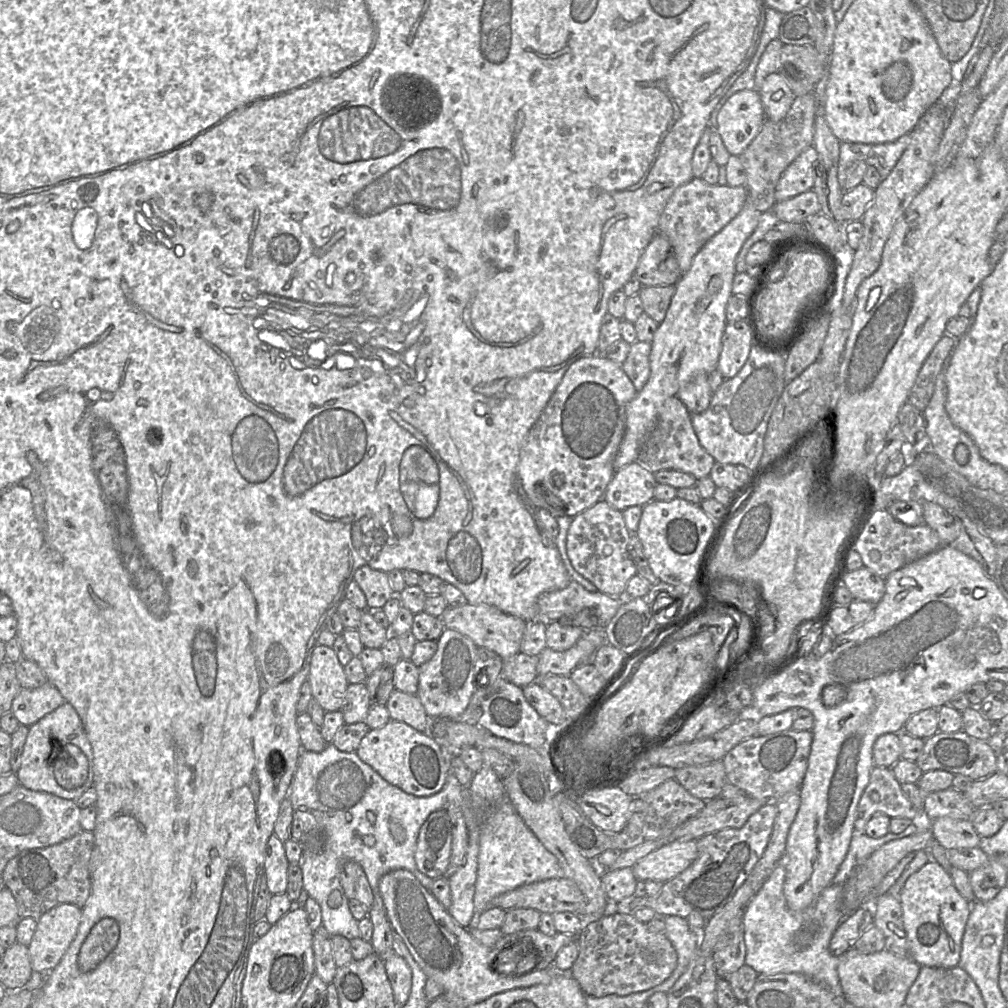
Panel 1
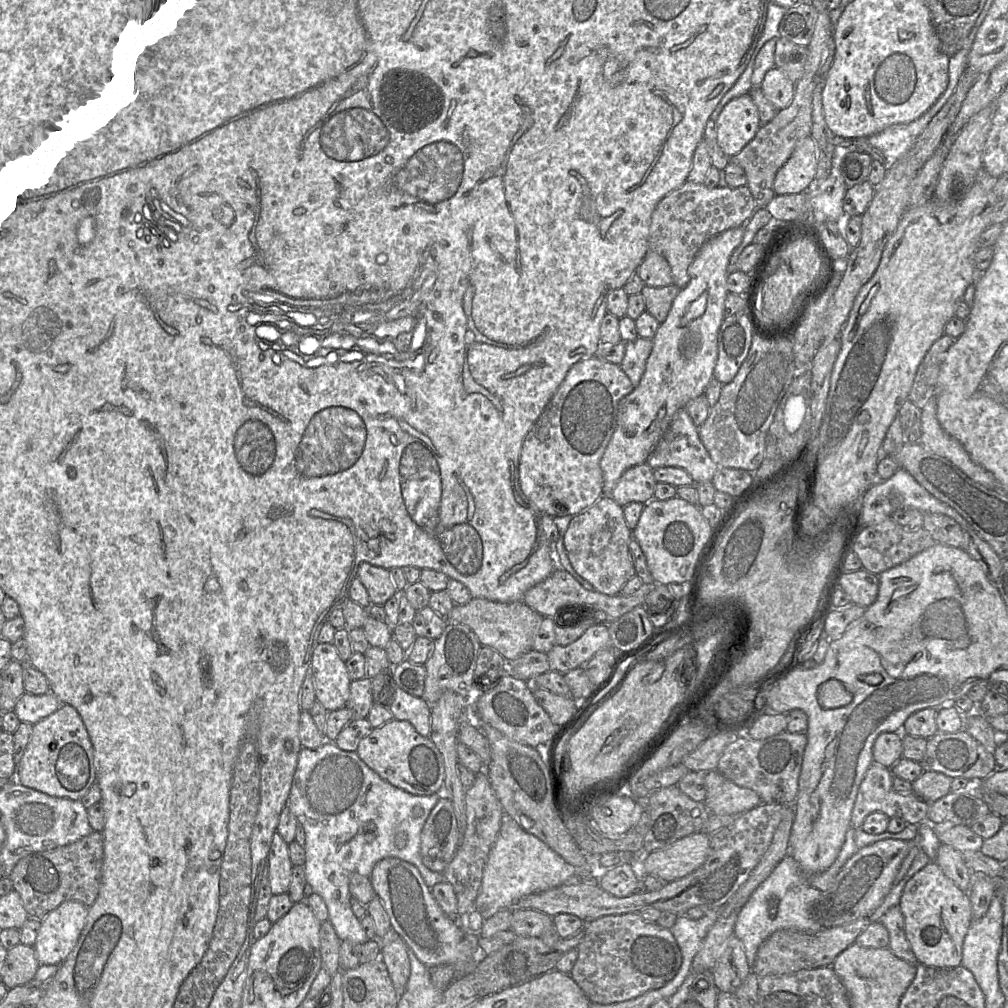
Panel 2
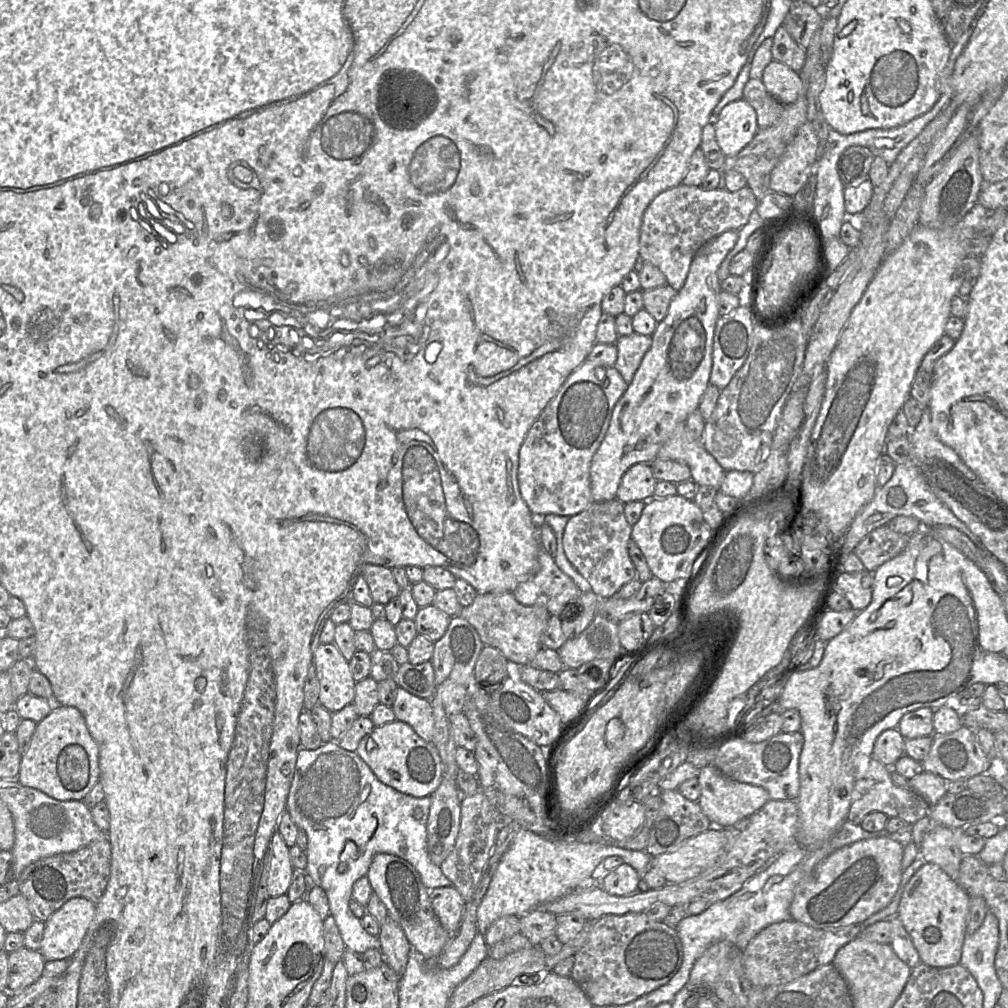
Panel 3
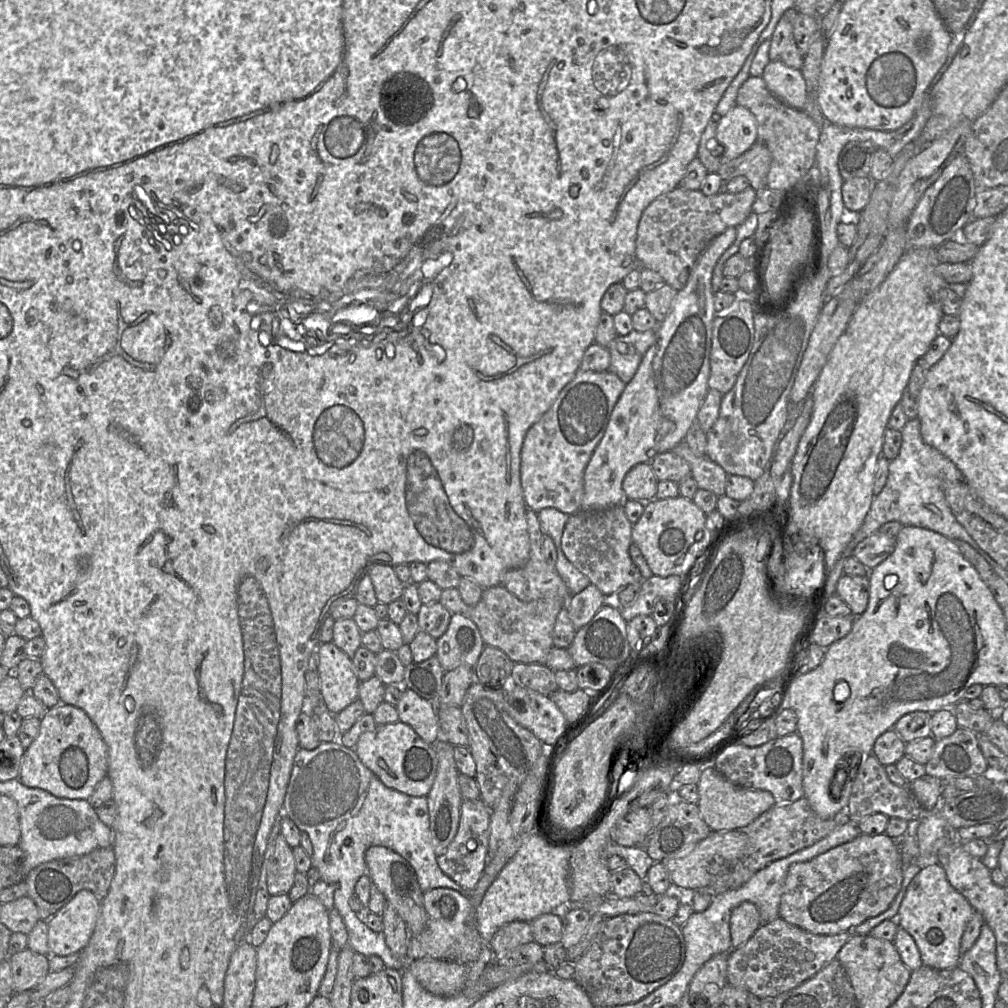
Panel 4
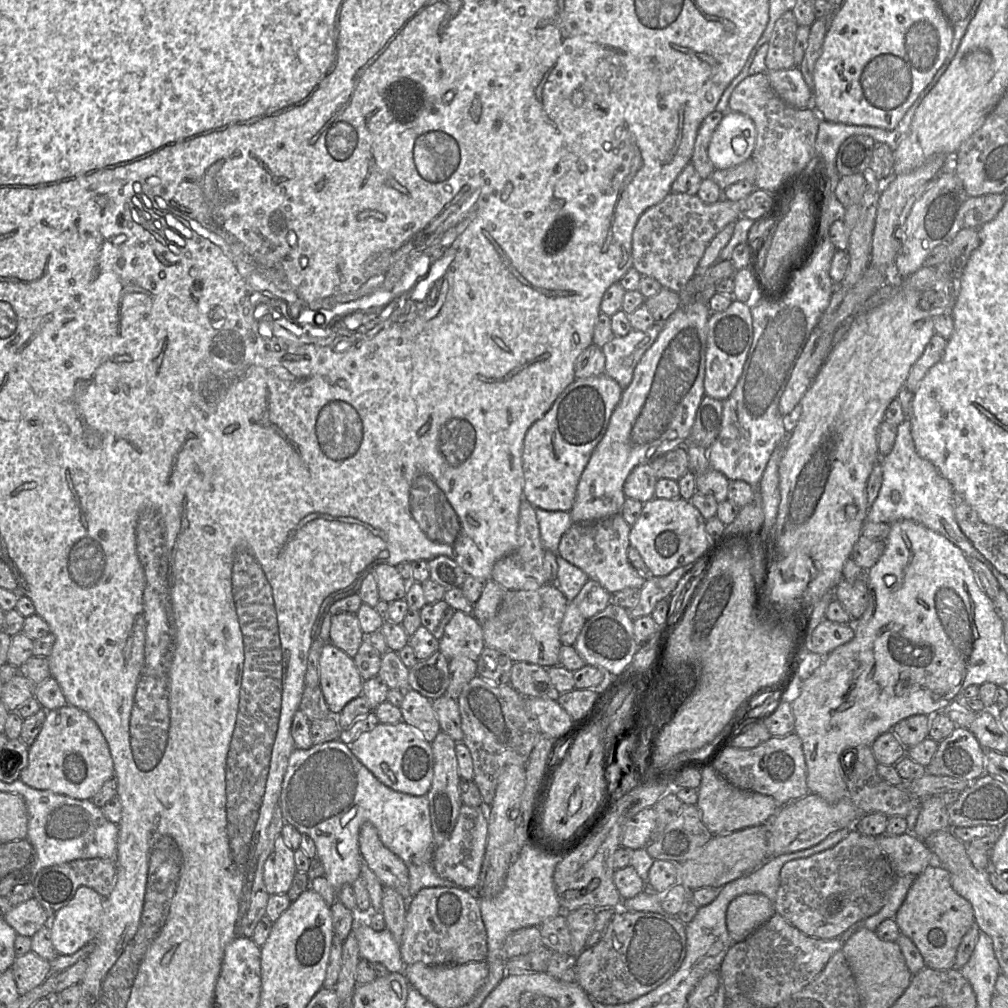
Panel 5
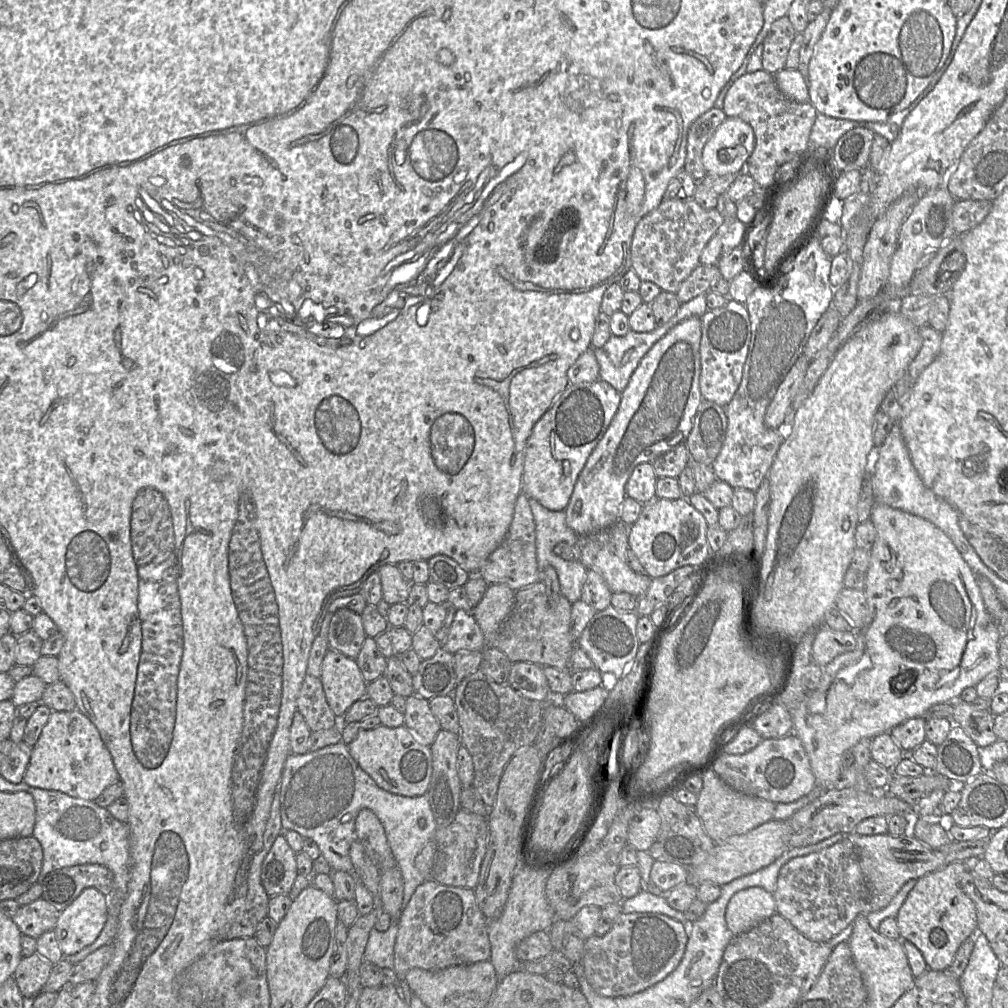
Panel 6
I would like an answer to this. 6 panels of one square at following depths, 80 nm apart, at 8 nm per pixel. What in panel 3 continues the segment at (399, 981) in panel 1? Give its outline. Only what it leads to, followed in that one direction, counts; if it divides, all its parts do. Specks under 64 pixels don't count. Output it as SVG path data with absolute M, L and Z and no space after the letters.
M391 918L381 925L377 936L383 962L387 963L398 976L402 976L410 955L414 952L401 926Z

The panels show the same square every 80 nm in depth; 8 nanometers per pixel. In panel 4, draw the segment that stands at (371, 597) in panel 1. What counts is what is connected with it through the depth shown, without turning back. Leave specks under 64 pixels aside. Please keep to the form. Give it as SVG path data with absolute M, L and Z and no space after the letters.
M374 564L368 567L366 574L372 581L378 602L388 605L402 596L405 585L396 575L393 566Z

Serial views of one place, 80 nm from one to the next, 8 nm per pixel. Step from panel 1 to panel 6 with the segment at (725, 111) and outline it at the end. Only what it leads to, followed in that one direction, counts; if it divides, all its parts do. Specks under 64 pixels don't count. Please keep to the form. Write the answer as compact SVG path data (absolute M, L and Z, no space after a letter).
M726 117L704 146L704 168L707 174L739 174L754 148L753 128L738 117Z

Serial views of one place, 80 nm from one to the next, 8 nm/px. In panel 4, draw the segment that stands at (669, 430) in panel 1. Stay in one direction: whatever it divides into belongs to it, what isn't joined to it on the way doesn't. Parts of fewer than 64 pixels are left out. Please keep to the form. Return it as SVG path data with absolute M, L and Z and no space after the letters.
M685 441L680 442L671 451L690 465L691 475L699 489L709 490L718 497L725 495L727 473L720 465L706 455L695 455Z

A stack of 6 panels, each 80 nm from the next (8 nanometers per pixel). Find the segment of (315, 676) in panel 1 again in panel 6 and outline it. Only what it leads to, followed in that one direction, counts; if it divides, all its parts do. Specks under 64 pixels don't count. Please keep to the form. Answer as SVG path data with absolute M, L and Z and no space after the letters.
M329 648L324 656L320 679L329 707L338 719L357 700L367 696L368 683L364 680L356 659L337 650Z

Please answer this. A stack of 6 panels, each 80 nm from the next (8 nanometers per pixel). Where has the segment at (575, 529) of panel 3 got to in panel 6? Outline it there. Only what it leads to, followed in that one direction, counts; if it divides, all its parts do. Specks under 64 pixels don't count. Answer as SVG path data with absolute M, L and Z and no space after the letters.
M621 520L598 532L580 536L574 545L561 542L553 551L567 561L580 561L588 570L599 573L612 593L627 592L637 598L644 595L651 585L652 578L648 574L638 574L628 565L626 551L629 547L629 528Z

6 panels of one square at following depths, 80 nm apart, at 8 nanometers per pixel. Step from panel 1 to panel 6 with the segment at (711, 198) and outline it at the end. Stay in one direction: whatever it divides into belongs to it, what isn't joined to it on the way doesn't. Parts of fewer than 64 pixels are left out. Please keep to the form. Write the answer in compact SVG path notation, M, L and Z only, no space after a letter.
M695 199L663 200L635 227L631 244L631 268L642 281L650 281L663 291L677 293L681 283L700 264L700 255L723 224L716 208L704 209Z

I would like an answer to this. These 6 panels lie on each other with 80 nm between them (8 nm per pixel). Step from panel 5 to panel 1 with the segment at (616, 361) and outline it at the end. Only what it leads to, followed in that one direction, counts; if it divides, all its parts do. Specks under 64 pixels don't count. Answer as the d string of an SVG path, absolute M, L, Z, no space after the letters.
M645 341L630 344L629 354L622 368L634 384L637 392L641 391L650 376L650 353L652 345Z

